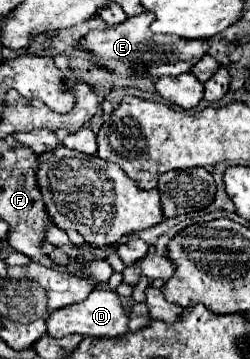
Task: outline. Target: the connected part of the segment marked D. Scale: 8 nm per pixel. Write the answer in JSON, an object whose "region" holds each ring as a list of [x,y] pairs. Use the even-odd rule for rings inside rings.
{"region":[[[96,289],[82,303],[74,303],[74,305],[52,311],[50,317],[46,319],[46,327],[50,337],[66,337],[72,333],[90,335],[90,337],[120,337],[128,333],[128,315],[122,309],[120,297],[114,291]]]}

